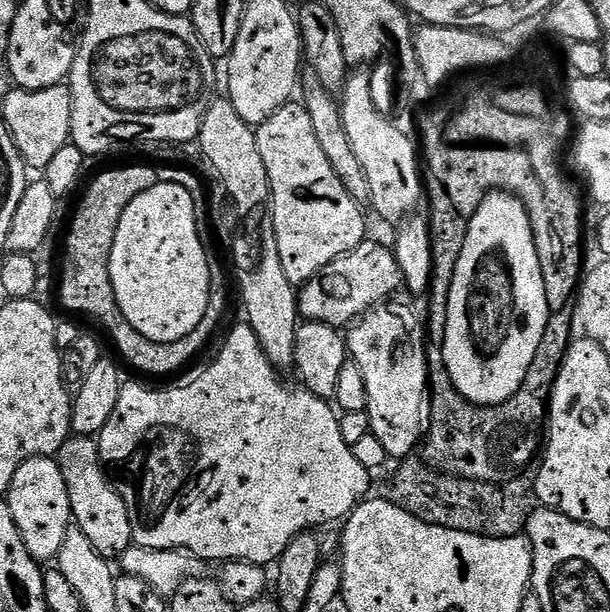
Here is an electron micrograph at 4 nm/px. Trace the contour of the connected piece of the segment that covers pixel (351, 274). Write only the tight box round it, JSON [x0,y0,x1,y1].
[299,238,402,330]

